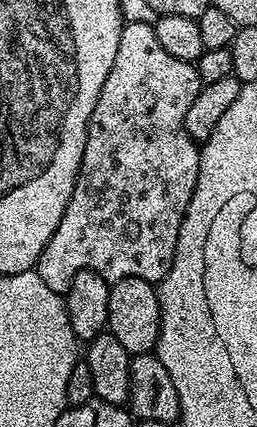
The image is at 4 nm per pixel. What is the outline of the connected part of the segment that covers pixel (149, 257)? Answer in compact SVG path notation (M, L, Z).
M132 20L124 23L121 30L121 43L117 46L117 58L113 58L113 66L109 70L109 78L105 78L105 86L101 86L101 94L97 98L97 106L93 106L93 114L87 123L87 137L85 138L85 150L81 158L81 166L77 174L77 182L73 186L73 194L69 198L69 206L65 206L65 214L61 214L61 222L57 230L53 230L53 238L41 250L39 261L34 266L34 271L49 286L49 290L65 294L73 282L75 275L81 270L89 270L101 274L108 282L114 282L121 278L141 278L150 284L158 285L159 281L169 274L169 266L173 262L173 254L177 250L177 234L181 230L181 222L185 218L185 210L193 198L193 190L197 186L197 170L199 169L200 145L185 130L185 110L193 106L193 98L197 98L201 87L198 67L194 63L173 58L157 42L157 34L154 27L140 20Z

